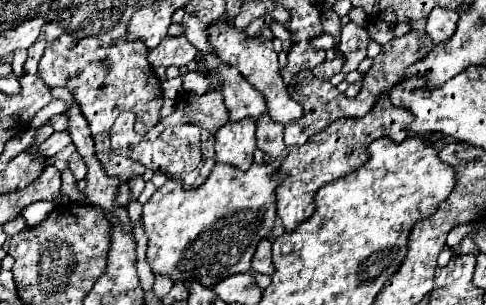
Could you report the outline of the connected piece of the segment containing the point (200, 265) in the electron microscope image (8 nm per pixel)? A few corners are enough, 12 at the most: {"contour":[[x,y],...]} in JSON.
{"contour":[[217,163],[141,215],[153,275],[211,287],[249,271],[279,171]]}

